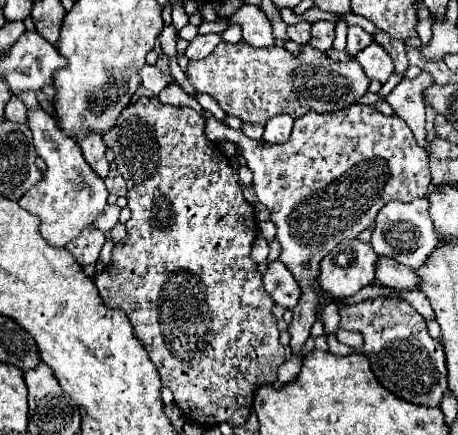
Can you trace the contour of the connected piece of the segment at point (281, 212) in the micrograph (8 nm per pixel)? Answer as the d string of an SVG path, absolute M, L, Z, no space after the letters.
M349 105L337 113L307 113L299 119L295 119L293 135L287 143L267 143L263 139L255 141L245 137L241 131L233 131L231 127L219 123L211 111L203 111L205 117L205 135L219 143L219 141L233 141L247 161L247 167L253 171L253 187L257 199L271 211L271 221L277 227L277 241L283 247L283 253L279 257L281 263L293 273L297 285L301 287L301 299L297 307L293 309L293 323L289 325L291 335L291 347L293 357L287 359L281 365L279 377L275 385L285 385L285 381L293 381L297 377L301 367L301 347L309 337L309 329L315 323L317 315L317 303L319 303L319 281L321 259L341 241L355 239L361 231L373 225L373 219L377 211L389 203L389 201L413 201L417 197L423 197L429 191L431 185L431 173L429 173L429 155L423 147L417 145L411 129L403 119L397 119L397 115L383 115L375 111L371 105Z

